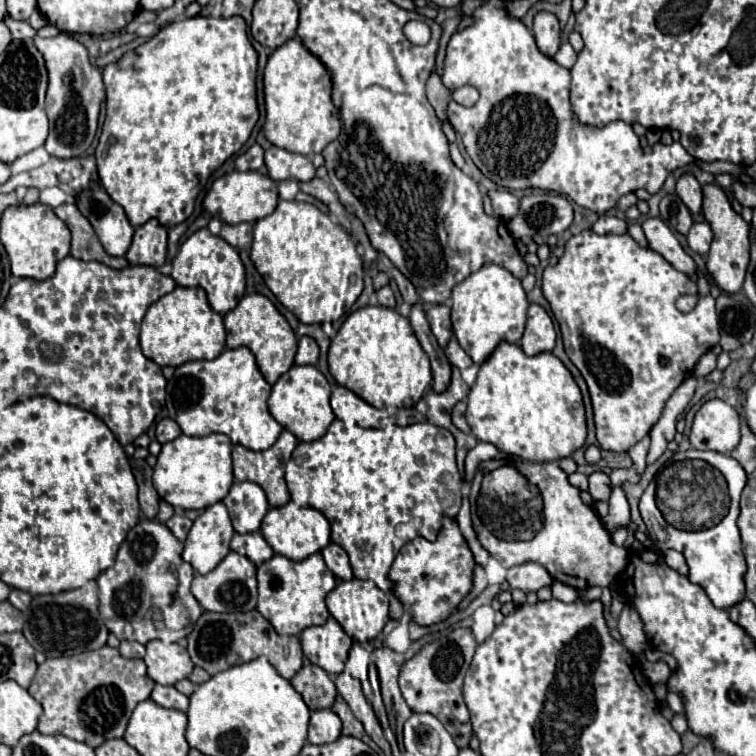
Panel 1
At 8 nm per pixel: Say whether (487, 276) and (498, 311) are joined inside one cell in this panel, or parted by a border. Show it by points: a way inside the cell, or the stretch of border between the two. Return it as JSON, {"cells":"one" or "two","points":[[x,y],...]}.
{"cells":"one","points":[[492,294]]}

